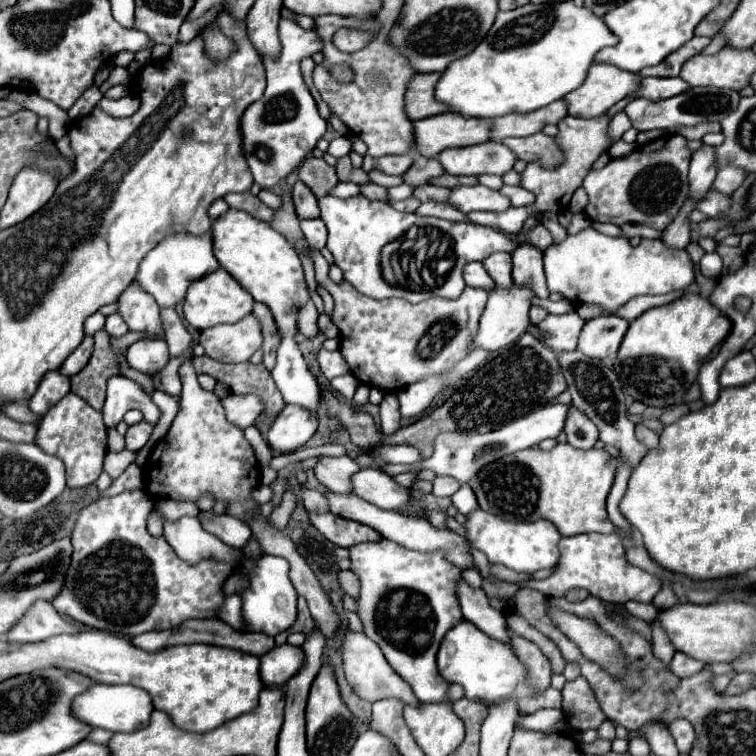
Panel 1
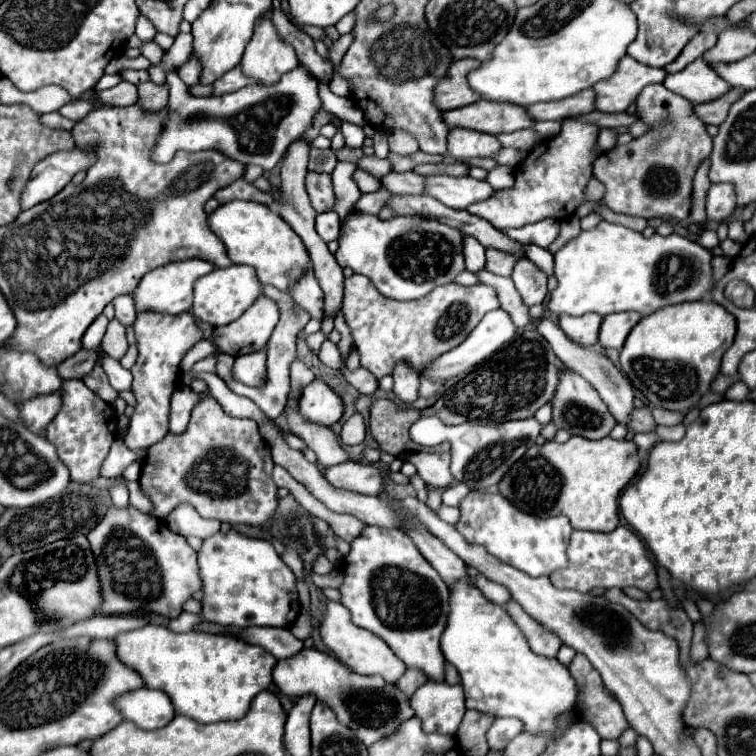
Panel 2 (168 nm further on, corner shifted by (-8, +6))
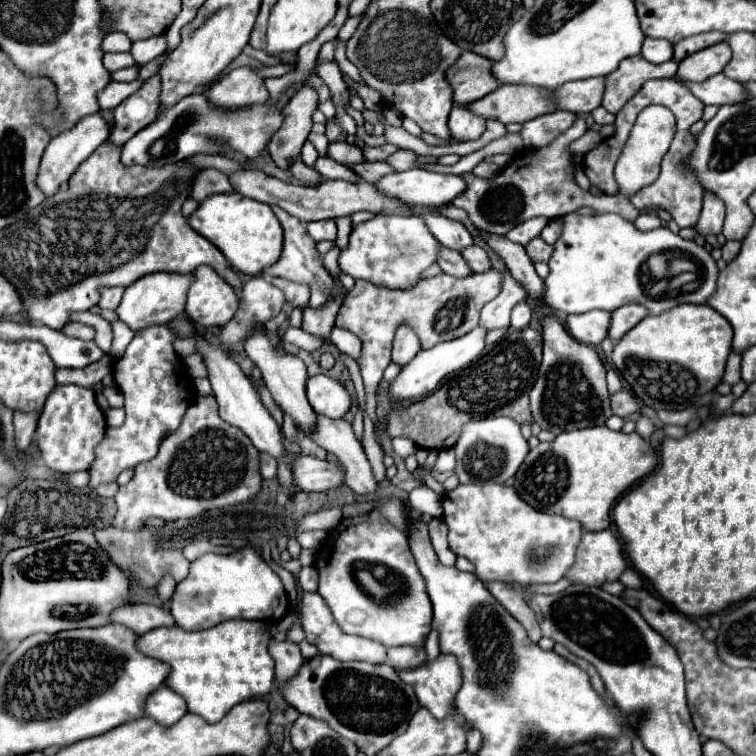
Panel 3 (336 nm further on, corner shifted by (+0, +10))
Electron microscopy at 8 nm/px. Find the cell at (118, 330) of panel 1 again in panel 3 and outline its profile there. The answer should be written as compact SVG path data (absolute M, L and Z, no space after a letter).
M107 287L107 289L103 289L99 307L101 307L101 309L111 309L111 311L115 311L115 309L119 307L119 303L121 303L123 291L125 291L123 287Z

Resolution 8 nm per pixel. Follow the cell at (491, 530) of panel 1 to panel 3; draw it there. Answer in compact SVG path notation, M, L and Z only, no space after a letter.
M459 485L443 499L443 521L449 527L449 547L467 557L483 583L555 583L575 561L581 525L573 519L541 513L519 499L511 485Z

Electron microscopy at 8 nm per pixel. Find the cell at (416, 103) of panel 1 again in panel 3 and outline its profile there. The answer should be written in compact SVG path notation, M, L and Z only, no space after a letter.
M467 51L459 55L445 75L453 89L453 103L457 105L477 101L499 87L499 83L491 77L491 61Z

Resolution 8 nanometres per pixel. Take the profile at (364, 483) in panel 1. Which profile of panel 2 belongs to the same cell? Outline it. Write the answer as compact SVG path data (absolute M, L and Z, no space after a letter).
M345 461L339 465L327 467L323 471L323 477L327 477L327 481L337 489L347 489L363 495L379 495L385 491L381 473L373 465Z

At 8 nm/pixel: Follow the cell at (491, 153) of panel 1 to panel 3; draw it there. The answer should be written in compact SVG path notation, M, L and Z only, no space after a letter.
M453 105L453 111L449 115L449 131L451 139L455 139L457 143L473 141L483 135L485 121L481 117L467 113L465 105Z

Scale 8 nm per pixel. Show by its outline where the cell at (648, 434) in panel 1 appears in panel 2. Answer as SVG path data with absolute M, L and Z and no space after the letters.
M651 407L633 409L627 429L635 431L635 433L649 433L649 431L653 431L655 429L655 419L651 415Z

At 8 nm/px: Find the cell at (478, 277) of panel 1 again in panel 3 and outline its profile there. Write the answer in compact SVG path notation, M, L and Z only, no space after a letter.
M421 215L427 221L427 227L431 227L431 233L435 235L435 239L449 249L455 251L463 251L465 247L473 245L473 237L471 233L465 229L463 223L447 219L443 215Z

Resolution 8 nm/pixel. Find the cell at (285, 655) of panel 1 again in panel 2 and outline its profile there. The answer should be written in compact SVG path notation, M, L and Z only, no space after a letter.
M303 649L299 655L279 661L273 669L273 681L287 697L297 699L303 695L313 695L317 701L331 707L337 719L347 725L365 743L365 747L371 747L383 737L389 737L403 721L415 715L415 711L411 711L409 697L395 683L387 683L383 677L363 677L347 669L347 665L343 665L333 655L317 649Z

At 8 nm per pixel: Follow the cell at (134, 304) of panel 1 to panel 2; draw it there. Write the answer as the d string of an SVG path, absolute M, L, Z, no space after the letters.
M139 313L133 327L135 327L139 357L131 367L133 373L131 391L137 399L137 405L127 435L123 439L131 451L139 453L149 449L169 433L169 405L171 405L171 395L179 385L179 375L181 375L179 363L183 355L203 339L203 331L199 329L191 313L181 313L181 315Z

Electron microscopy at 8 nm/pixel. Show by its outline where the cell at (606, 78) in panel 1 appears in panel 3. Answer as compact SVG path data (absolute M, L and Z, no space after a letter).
M641 55L627 57L619 63L617 71L605 77L605 93L603 93L603 107L609 113L617 113L649 79L665 79L675 77L677 63L665 61L661 65L653 65L645 61Z

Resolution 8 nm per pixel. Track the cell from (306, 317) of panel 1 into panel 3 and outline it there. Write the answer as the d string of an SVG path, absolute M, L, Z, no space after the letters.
M273 207L273 211L275 211L277 219L281 221L281 227L283 227L283 231L285 231L283 255L281 255L281 259L279 259L275 265L267 267L265 273L269 273L271 277L283 277L283 279L289 279L289 281L295 281L295 283L305 283L305 285L309 285L309 289L311 289L311 307L319 307L319 305L323 305L325 301L333 299L333 297L337 295L337 287L335 287L331 275L329 275L329 273L325 271L325 267L323 267L321 255L319 255L317 249L315 249L315 241L307 235L305 223L301 223L301 221L295 219L295 217L291 217L289 213L285 213L285 211L279 209L279 207Z

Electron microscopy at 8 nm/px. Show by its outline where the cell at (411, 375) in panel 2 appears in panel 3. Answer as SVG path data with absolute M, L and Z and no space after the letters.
M399 327L397 335L395 335L395 341L393 341L393 353L391 353L391 361L399 367L405 367L413 357L415 353L419 351L419 339L415 337L415 333L407 327Z

